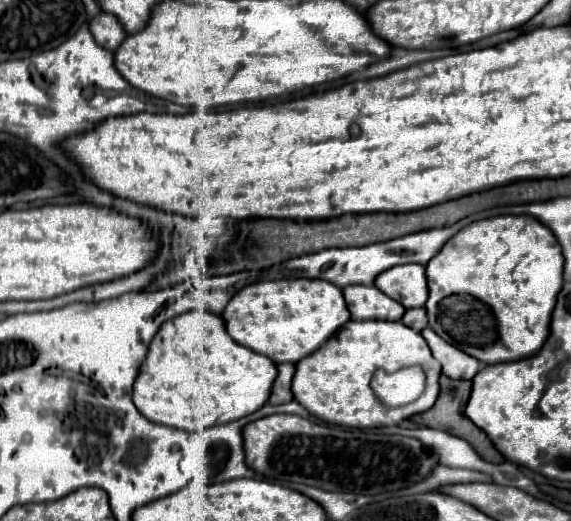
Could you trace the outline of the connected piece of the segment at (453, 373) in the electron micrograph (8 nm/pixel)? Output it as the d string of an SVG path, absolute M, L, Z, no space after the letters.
M425 328L421 336L427 340L433 358L443 366L443 374L453 380L473 380L473 376L483 368L479 360L461 352L459 348L447 344L441 336L437 336L431 328Z

